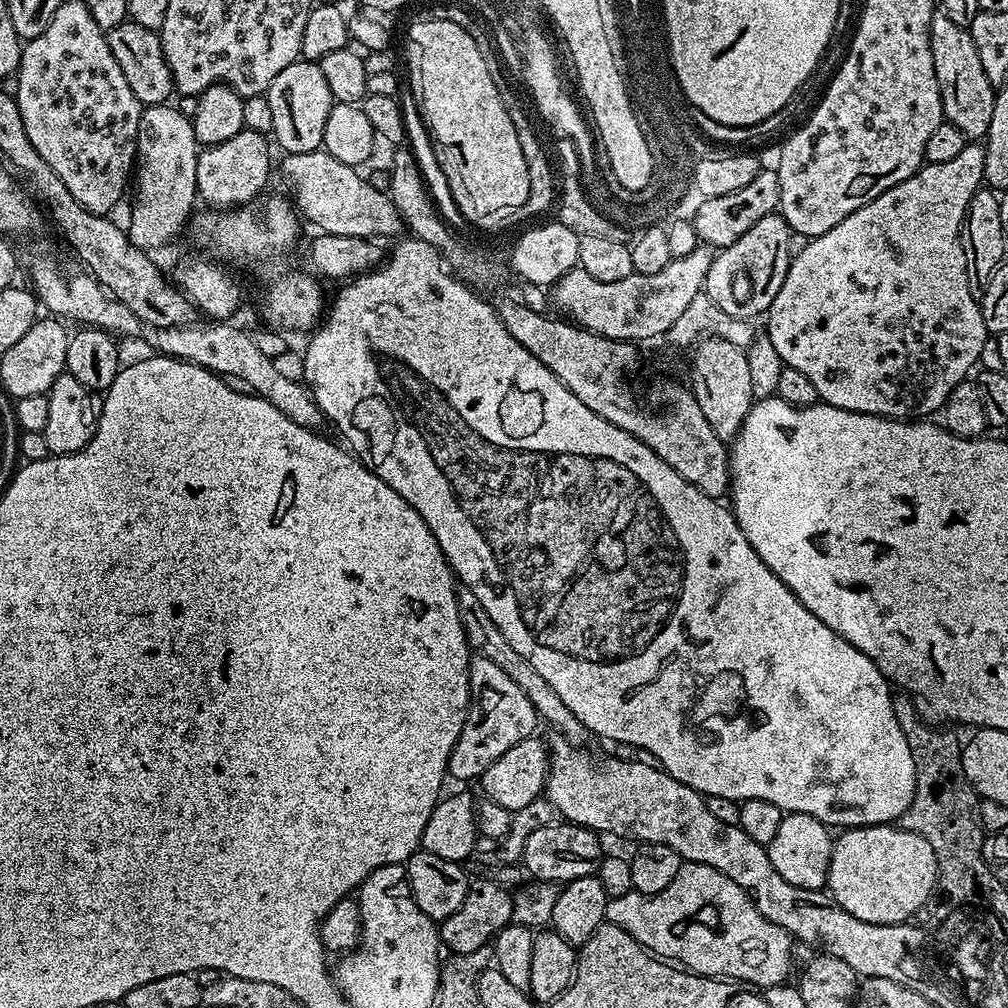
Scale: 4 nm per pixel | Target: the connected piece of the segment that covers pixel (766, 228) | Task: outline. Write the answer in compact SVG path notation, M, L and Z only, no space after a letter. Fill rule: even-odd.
M773 214L754 222L738 242L729 248L719 249L713 255L712 265L704 279L703 291L726 314L737 316L740 320L748 320L759 314L767 313L774 302L778 290L788 273L790 251L788 252L788 236L790 229L783 216Z

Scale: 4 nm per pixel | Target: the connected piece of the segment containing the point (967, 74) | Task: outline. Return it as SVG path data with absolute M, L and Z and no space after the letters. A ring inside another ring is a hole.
M936 14L932 18L930 44L945 121L954 125L969 141L983 141L990 130L990 114L994 114L997 89L986 78L986 70L982 70L982 58L978 46L974 46L971 31L959 28L943 14Z

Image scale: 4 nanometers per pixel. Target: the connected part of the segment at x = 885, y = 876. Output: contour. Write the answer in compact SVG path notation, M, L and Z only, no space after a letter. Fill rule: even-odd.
M872 824L869 828L850 828L841 831L833 843L826 888L832 899L842 906L842 910L854 914L854 918L862 918L862 922L902 924L911 921L912 915L927 905L935 868L934 850L930 842L926 842L926 838L918 834L887 824Z

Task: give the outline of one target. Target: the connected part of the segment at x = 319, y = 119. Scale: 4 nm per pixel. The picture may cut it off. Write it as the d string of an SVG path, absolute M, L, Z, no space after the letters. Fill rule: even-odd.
M303 58L295 64L286 66L282 74L278 74L266 93L268 99L268 116L272 119L271 135L285 149L285 153L311 152L314 146L324 143L326 118L330 118L330 110L334 103L330 94L330 86L326 86L326 78L322 78L319 63L309 62Z

